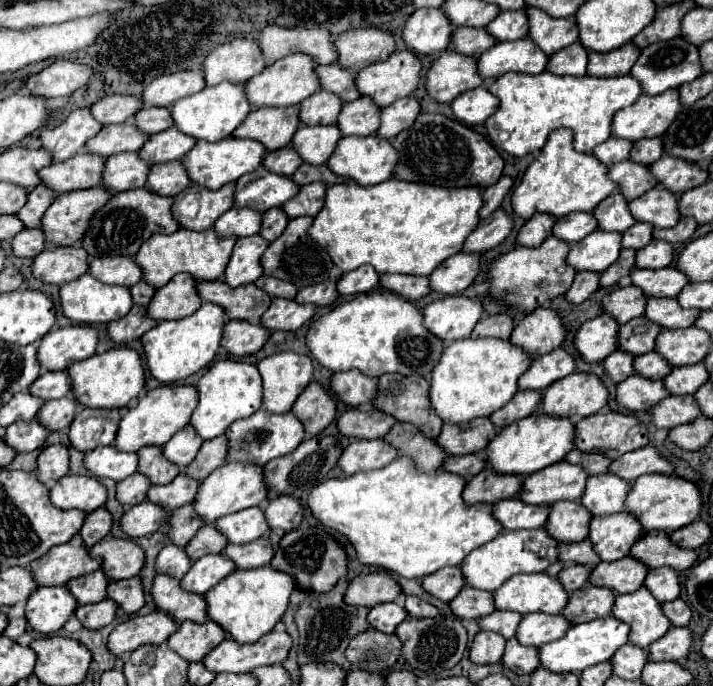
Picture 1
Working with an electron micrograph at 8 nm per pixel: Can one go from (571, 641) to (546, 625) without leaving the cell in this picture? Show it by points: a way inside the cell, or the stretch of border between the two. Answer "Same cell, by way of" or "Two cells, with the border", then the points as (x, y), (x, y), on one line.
Two cells, with the border (538, 648), (548, 644), (548, 642), (559, 640), (566, 634), (568, 628), (573, 625)

